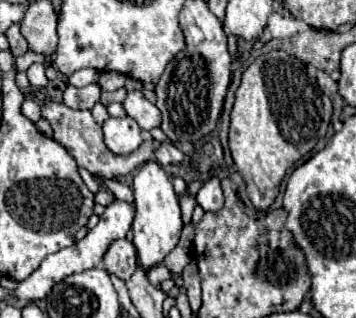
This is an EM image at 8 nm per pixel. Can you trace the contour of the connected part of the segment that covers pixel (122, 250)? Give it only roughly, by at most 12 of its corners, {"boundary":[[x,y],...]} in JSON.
{"boundary":[[114,241],[102,267],[122,281],[138,267],[134,245]]}

